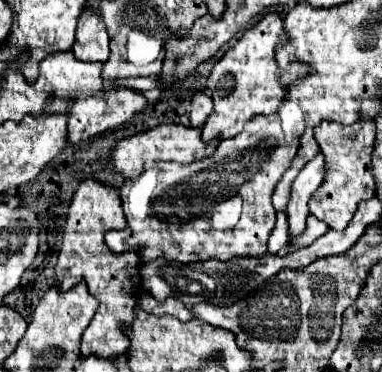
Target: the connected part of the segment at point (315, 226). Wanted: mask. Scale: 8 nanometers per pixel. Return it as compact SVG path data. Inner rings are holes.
M309 214L309 216L307 216L307 230L305 230L305 234L297 236L297 240L293 240L293 244L295 244L297 248L309 246L309 244L313 244L319 236L323 236L327 230L329 230L329 226L327 226L325 222L317 220L313 214Z

